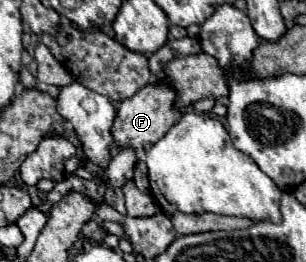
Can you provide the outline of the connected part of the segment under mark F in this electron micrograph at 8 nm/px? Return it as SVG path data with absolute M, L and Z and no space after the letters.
M149 84L145 88L141 88L135 96L123 100L117 108L117 116L111 128L113 134L113 146L117 150L145 150L151 144L159 142L165 132L175 124L175 108L173 108L173 100L175 100L175 92L167 86L161 84Z

